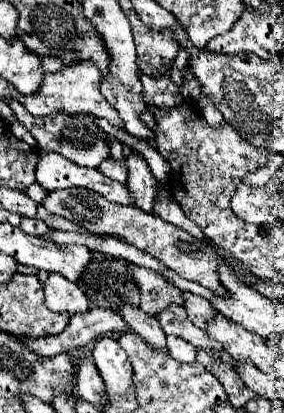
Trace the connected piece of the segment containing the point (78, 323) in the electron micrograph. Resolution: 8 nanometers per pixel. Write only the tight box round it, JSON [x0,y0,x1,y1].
[23,309,129,355]

